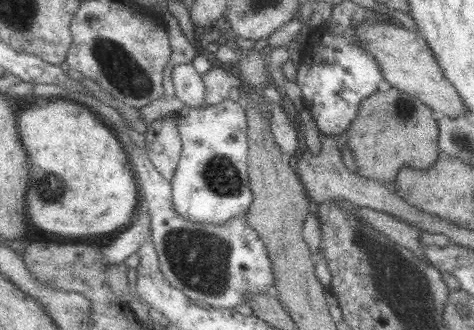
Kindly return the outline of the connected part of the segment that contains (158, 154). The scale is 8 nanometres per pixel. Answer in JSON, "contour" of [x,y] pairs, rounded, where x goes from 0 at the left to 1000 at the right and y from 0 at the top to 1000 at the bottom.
{"contour":[[[365,342],[354,358],[316,376],[308,400],[308,445],[342,527],[367,545],[390,458],[378,342]]]}

